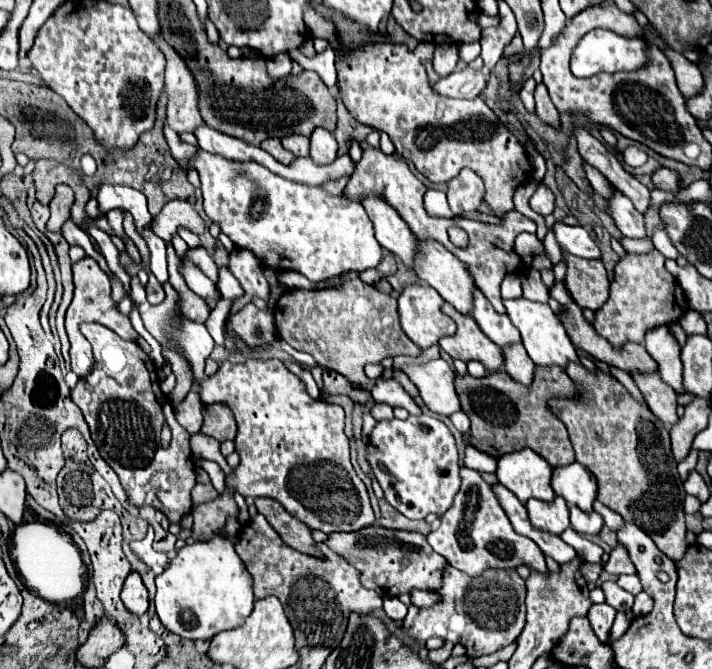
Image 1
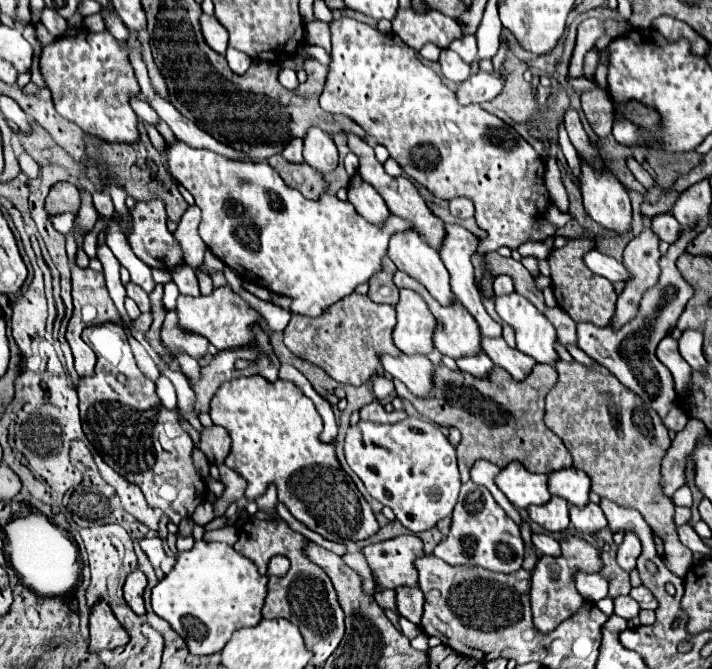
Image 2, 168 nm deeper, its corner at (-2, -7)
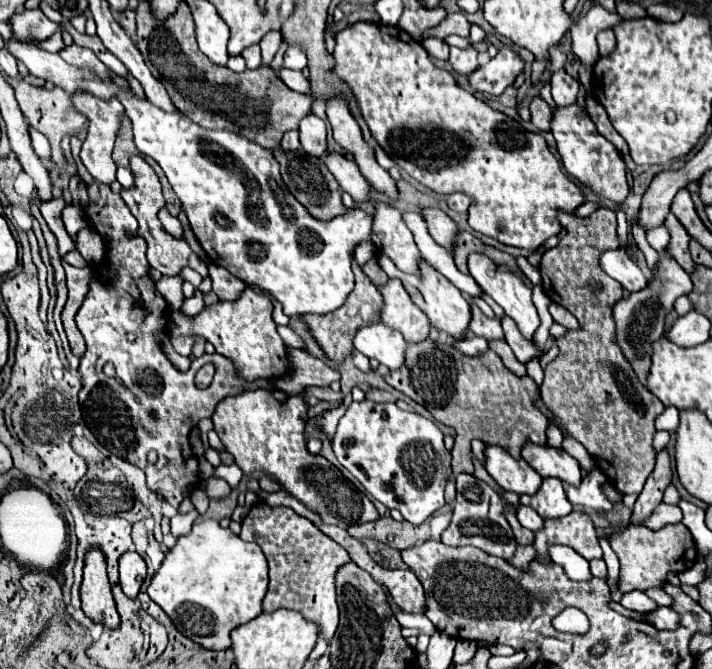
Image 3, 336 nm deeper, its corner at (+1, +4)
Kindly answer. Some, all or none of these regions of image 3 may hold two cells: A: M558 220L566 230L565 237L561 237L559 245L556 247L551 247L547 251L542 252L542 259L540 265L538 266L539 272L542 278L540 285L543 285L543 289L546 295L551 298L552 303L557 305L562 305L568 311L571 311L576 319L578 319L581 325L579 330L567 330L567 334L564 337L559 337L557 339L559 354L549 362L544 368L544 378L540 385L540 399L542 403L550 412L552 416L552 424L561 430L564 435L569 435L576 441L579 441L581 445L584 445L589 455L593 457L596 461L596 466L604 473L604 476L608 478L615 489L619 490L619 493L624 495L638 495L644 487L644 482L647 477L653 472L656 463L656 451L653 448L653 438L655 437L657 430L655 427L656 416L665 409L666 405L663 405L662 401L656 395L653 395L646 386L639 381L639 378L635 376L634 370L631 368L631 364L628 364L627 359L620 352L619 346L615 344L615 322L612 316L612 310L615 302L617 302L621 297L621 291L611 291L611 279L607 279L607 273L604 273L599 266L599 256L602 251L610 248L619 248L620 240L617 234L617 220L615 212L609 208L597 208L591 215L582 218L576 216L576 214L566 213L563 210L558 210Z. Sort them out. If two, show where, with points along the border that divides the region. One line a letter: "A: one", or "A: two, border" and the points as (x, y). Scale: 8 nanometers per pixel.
A: one

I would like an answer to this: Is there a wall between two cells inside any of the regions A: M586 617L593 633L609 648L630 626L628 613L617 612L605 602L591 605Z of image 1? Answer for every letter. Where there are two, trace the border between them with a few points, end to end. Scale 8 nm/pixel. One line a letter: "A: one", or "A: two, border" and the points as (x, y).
A: two, border (616, 611), (610, 633), (607, 637), (607, 643)

